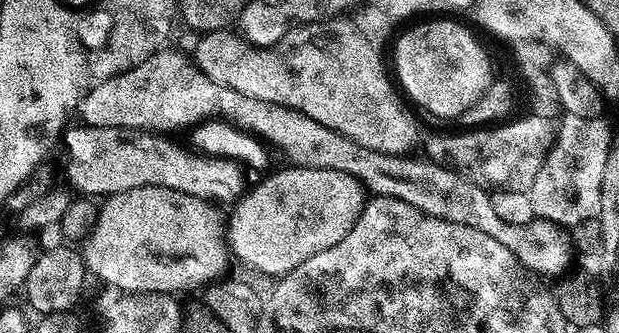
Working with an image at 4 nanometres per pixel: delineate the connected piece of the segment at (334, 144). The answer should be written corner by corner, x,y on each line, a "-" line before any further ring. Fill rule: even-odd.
157,51
152,57
140,61
140,65
116,77
108,77
108,81
100,81
96,89
83,97
77,114
82,115
81,122
88,127
130,127
139,133
174,133
170,131
182,131
185,127
193,129
207,121
221,121
271,148
274,146
287,159
287,164
308,169
340,170
358,179
371,196
396,197
408,201
408,205
416,205
416,209
432,217
456,221
456,225
468,225
468,229
485,233
516,253
518,260
539,277
565,276
570,262
576,257
567,228
537,217
528,221
528,225
500,221
500,217
492,213
490,191
468,181
449,166
378,154
312,121
312,117
304,117
304,113
296,109
272,105
272,101
256,101
256,97
244,97
244,93
236,93
236,89
216,85
216,81
204,77
193,58
184,51

